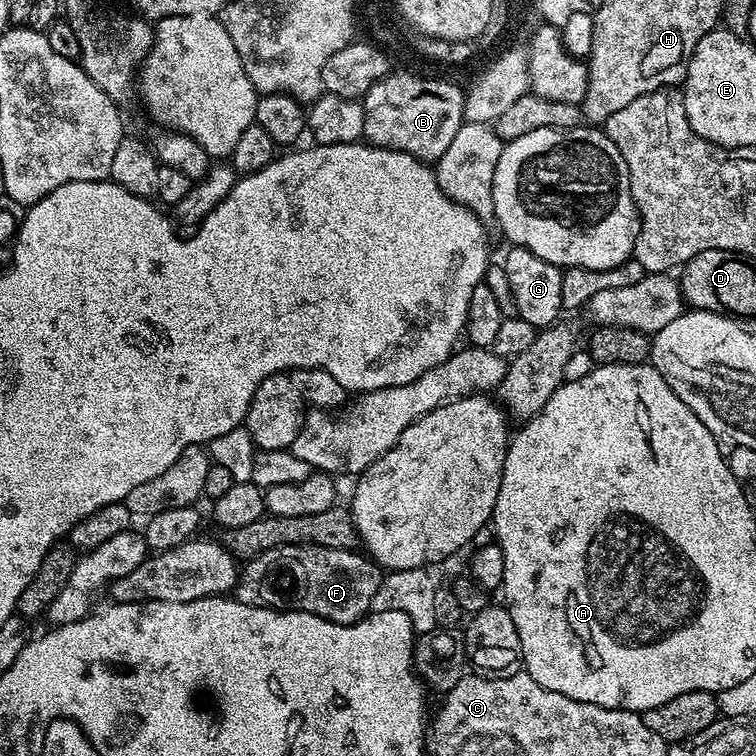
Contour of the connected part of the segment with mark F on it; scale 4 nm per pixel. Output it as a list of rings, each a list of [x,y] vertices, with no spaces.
[[[313,544],[278,546],[251,557],[239,569],[234,589],[234,599],[255,608],[275,608],[278,612],[305,612],[326,618],[335,624],[355,624],[372,612],[374,594],[382,579],[379,567],[367,555],[350,548],[327,548]]]

